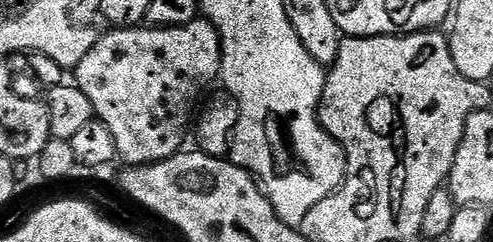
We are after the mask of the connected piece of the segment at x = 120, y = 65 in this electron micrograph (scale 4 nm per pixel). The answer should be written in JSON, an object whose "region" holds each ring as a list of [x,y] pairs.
{"region":[[[199,18],[182,28],[135,26],[102,32],[76,67],[76,83],[80,90],[84,90],[84,94],[88,94],[88,102],[92,102],[95,117],[108,126],[116,142],[117,159],[123,160],[123,165],[137,166],[155,164],[183,151],[186,127],[189,129],[192,124],[190,111],[201,98],[202,91],[213,80],[219,79],[221,70],[222,39],[209,20]]]}

